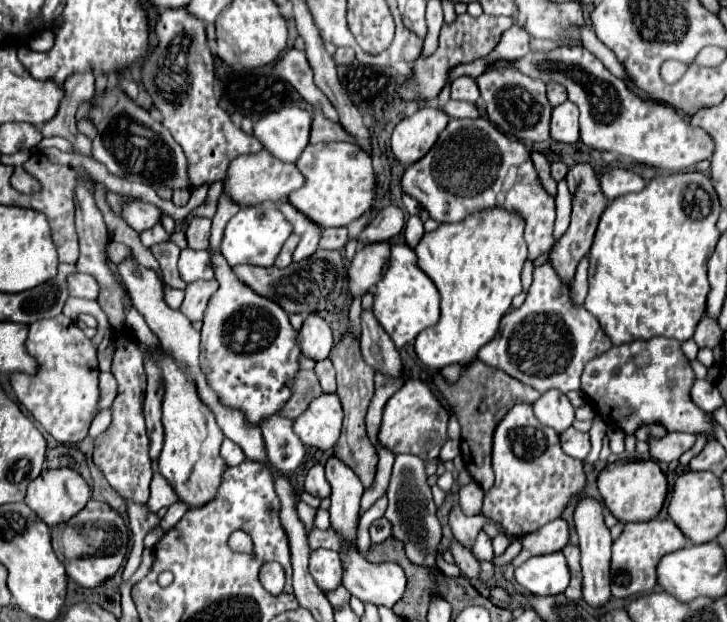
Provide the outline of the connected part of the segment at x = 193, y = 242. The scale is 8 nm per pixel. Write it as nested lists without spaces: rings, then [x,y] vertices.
[[[193,216],[189,220],[187,230],[185,230],[187,246],[193,248],[193,250],[205,250],[209,246],[209,228],[211,228],[211,220],[209,218]]]

